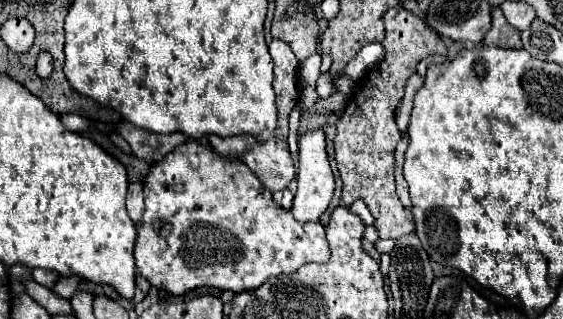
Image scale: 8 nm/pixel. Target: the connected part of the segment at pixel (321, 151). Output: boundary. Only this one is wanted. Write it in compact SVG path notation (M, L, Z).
M313 129L301 135L299 139L299 171L295 175L297 181L297 193L293 199L293 215L297 221L317 221L329 207L333 191L335 191L335 181L333 181L333 171L329 165L329 157L325 151L325 133L323 129Z

